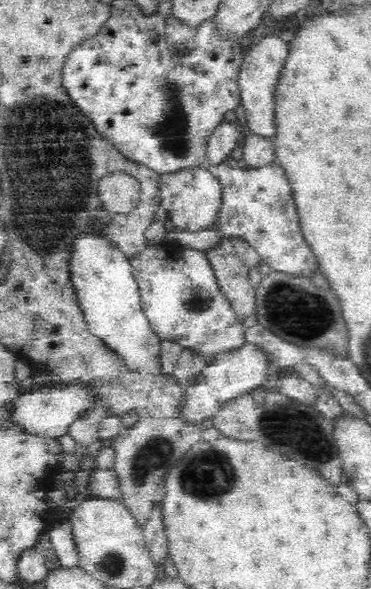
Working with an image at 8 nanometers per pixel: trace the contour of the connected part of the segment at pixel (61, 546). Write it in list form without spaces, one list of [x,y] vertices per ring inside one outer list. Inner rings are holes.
[[[62,518],[47,534],[59,557],[60,567],[76,567],[79,559],[70,519]]]

